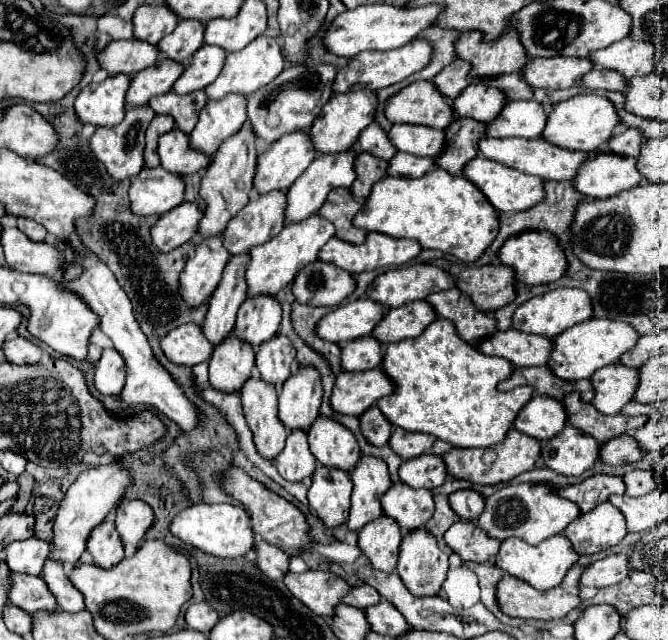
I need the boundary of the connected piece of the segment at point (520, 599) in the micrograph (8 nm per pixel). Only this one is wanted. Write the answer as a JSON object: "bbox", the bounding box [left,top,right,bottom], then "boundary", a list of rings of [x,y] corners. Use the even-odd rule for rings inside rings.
{"bbox":[497,566,583,620],"boundary":[[[573,566],[567,576],[563,578],[563,582],[547,592],[537,592],[533,588],[529,588],[529,584],[525,584],[523,580],[517,580],[513,576],[505,576],[505,580],[499,580],[497,584],[497,604],[501,608],[503,614],[511,616],[511,618],[523,618],[523,620],[559,620],[563,618],[567,612],[571,612],[573,608],[581,606],[579,600],[579,578],[581,578],[583,566]]]}

